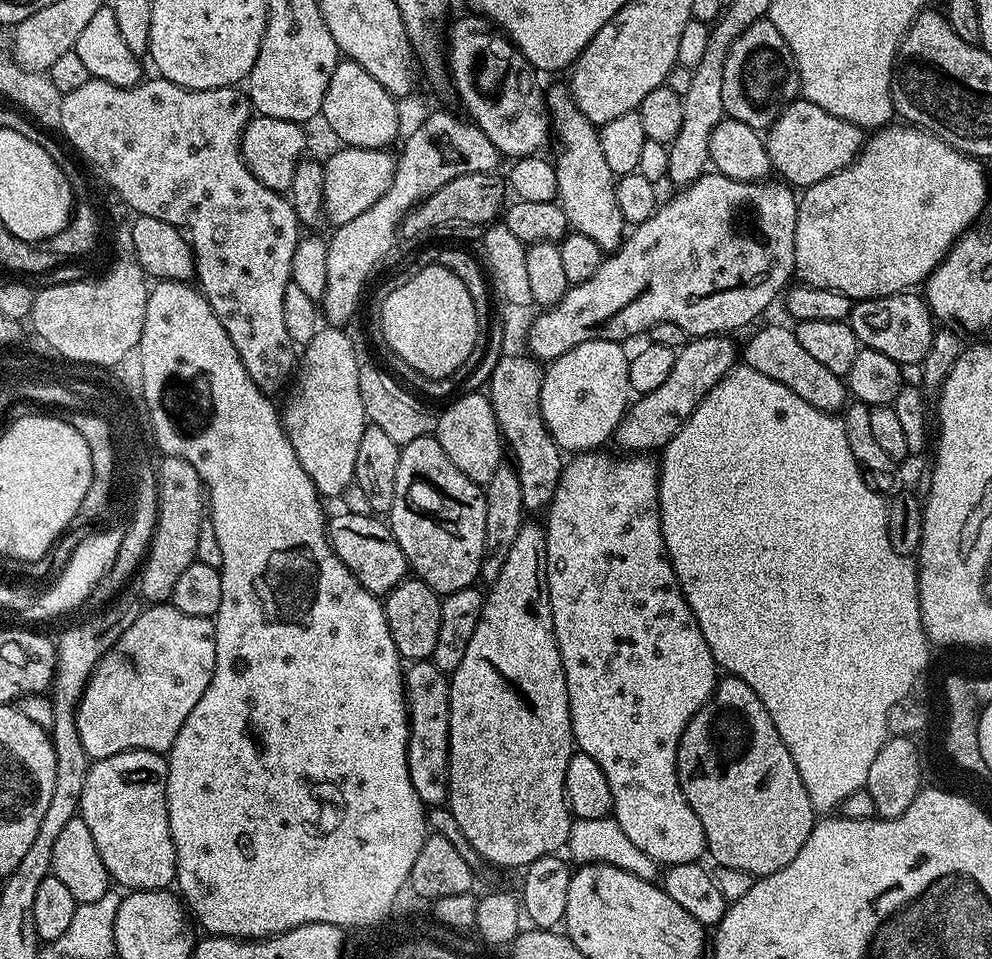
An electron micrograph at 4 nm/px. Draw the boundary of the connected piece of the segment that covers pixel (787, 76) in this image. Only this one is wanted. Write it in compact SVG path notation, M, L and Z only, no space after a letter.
M767 18L755 20L730 46L726 54L726 68L722 70L722 106L725 117L737 120L757 130L772 127L781 109L797 99L800 76L794 70L794 61L786 38L778 34L778 26Z

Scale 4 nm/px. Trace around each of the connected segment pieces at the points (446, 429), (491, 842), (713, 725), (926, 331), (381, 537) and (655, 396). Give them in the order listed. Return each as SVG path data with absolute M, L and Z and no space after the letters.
M483 391L468 392L460 396L441 416L434 420L436 441L446 450L446 458L466 474L474 483L486 486L490 478L494 478L494 470L502 463L506 454L504 437L500 435L500 427L494 418L492 402Z
M526 522L518 530L518 538L510 555L502 566L502 574L487 589L484 598L484 609L480 615L478 626L474 630L474 638L470 638L470 646L466 646L466 654L458 665L458 670L450 673L450 746L448 747L448 803L446 807L454 814L454 822L466 834L466 842L476 852L481 861L489 860L500 868L517 868L523 870L530 862L543 856L559 853L568 843L568 835L572 829L573 815L568 811L568 799L564 793L566 782L566 766L570 766L570 758L574 751L572 738L572 719L570 718L570 702L566 690L566 674L562 666L562 658L558 650L558 638L554 634L554 614L550 606L548 579L546 578L546 531L532 522Z
M725 675L717 683L716 691L711 698L698 710L698 714L694 714L694 718L686 726L678 746L676 773L678 782L682 786L682 794L686 794L686 802L690 802L694 814L698 814L698 822L702 822L707 855L709 857L712 855L717 860L715 863L721 868L742 870L753 878L774 874L785 868L796 857L798 850L806 846L806 838L810 838L810 830L816 825L818 813L810 802L810 794L806 794L806 786L802 786L798 766L794 766L794 758L790 758L790 750L786 750L786 742L782 742L778 734L778 726L774 726L774 718L770 718L770 710L762 706L762 698L758 698L758 694L754 694L754 690L750 690L750 686L746 686L746 682L742 682L742 678L737 676Z
M912 290L899 292L893 296L879 296L869 300L855 301L852 306L850 323L857 341L863 347L870 350L878 350L878 354L886 354L886 358L894 358L894 362L898 362L902 366L908 366L908 364L913 364L913 366L919 365L926 358L926 354L932 345L934 335L932 309L928 307L928 302L923 295L917 294Z
M347 510L341 511L341 513L341 516L336 516L333 520L331 517L326 524L328 541L332 543L334 554L338 554L338 558L351 570L354 578L358 578L358 582L363 588L370 590L378 597L387 596L388 592L403 582L410 572L406 554L402 554L402 546L398 546L398 542L392 537L391 527L385 521L384 524L380 521L383 519L377 518L375 515L354 514Z
M724 334L715 336L698 336L689 339L683 348L677 351L674 367L666 382L658 386L658 390L650 390L637 395L629 403L628 411L620 419L616 427L614 444L620 447L624 454L652 454L663 450L682 430L682 426L694 414L694 410L706 398L708 391L716 385L723 376L728 375L738 364L738 348L731 344L729 337Z

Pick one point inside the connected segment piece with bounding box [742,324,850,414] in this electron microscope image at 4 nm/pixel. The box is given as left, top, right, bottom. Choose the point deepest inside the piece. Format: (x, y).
(775, 351)

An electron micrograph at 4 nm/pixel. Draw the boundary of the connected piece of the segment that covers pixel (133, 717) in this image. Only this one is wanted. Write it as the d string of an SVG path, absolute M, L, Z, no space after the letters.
M171 602L145 607L141 611L140 617L120 635L113 648L106 655L100 657L100 662L92 671L92 677L88 679L84 696L76 708L78 738L82 738L82 746L86 750L89 761L110 758L114 754L122 754L130 750L146 750L147 752L167 754L174 746L174 738L178 738L178 730L182 730L182 722L186 722L186 718L190 718L190 710L194 710L194 706L198 706L198 698L202 698L202 694L206 694L206 686L210 686L210 678L214 678L215 665L216 625L209 617L182 614L182 610L175 608Z

